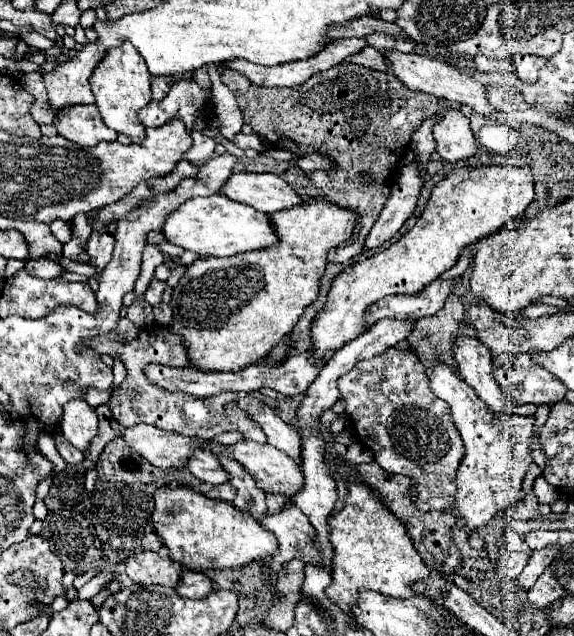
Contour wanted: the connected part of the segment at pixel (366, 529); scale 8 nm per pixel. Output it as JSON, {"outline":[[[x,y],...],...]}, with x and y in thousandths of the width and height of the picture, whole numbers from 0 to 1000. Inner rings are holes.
{"outline":[[[629,745],[608,752],[605,764],[608,777],[601,783],[601,796],[594,799],[594,805],[570,814],[570,824],[577,827],[573,852],[584,865],[577,899],[580,912],[566,928],[573,943],[601,965],[611,965],[611,953],[629,925],[653,928],[667,937],[685,940],[723,937],[716,918],[754,906],[754,899],[744,896],[726,865],[720,862],[709,830],[650,777],[650,770],[632,758]]]}

